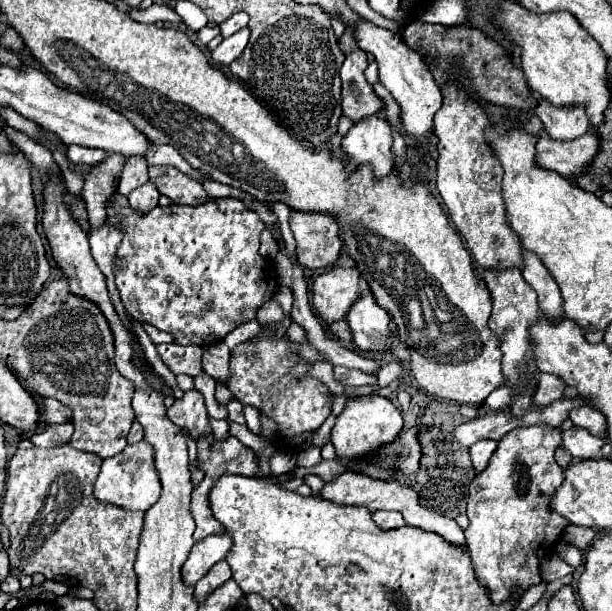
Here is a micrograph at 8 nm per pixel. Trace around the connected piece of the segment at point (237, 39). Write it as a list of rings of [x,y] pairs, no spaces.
[[[243,28],[243,30],[239,30],[237,34],[225,38],[225,40],[211,52],[211,58],[213,58],[217,64],[229,66],[235,58],[241,56],[241,52],[245,50],[247,42],[249,42],[249,28]]]

